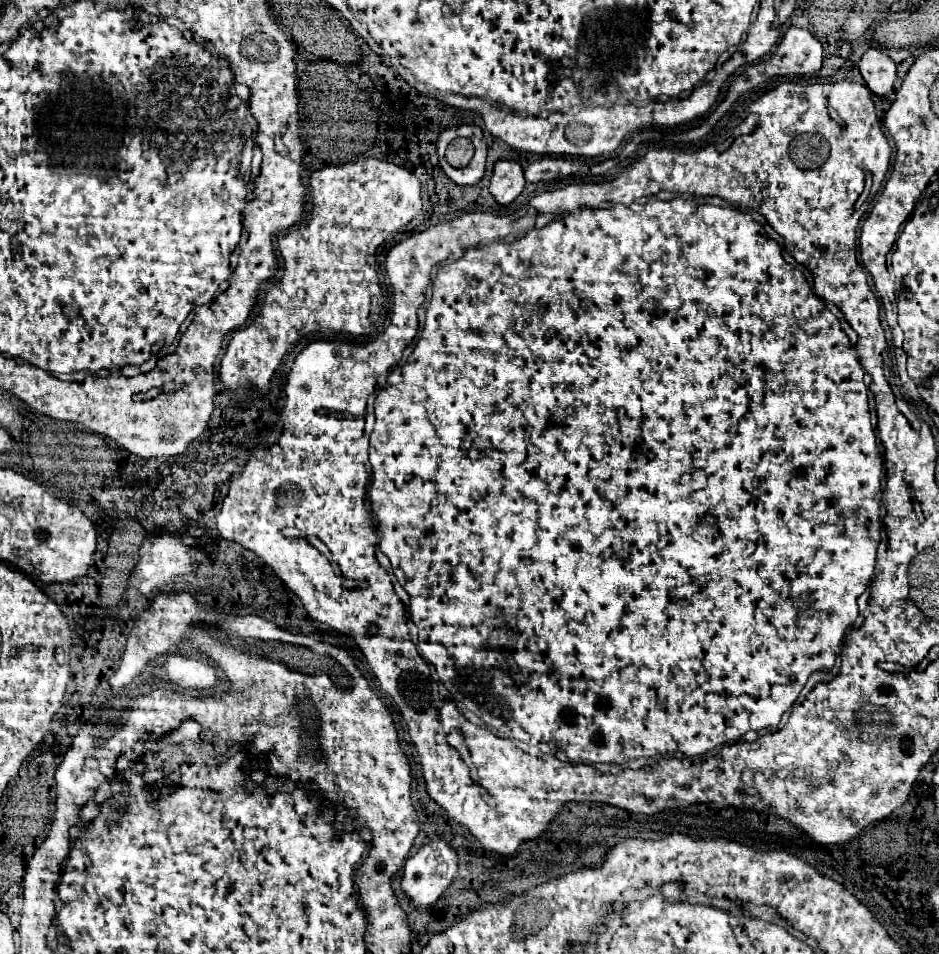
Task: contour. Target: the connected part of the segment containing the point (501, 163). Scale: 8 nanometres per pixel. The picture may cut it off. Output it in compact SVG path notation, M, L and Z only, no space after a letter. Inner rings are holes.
M498 160L490 178L490 192L498 204L510 204L524 190L524 170L512 160Z

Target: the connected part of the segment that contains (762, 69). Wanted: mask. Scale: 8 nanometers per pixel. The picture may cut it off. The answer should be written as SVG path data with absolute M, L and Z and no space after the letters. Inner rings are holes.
M790 28L776 52L763 62L752 64L746 72L755 84L761 84L773 76L798 76L798 74L814 74L822 68L824 52L822 44L802 28Z

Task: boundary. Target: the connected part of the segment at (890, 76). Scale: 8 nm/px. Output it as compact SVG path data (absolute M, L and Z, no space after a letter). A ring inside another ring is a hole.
M870 48L860 58L858 68L860 68L860 74L862 74L866 86L876 96L886 96L894 88L894 82L896 82L896 64L884 52L880 52L876 48Z

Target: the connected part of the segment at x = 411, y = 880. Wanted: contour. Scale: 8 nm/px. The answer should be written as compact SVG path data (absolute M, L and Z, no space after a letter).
M434 840L418 850L412 858L404 864L404 876L402 876L402 890L412 898L412 902L418 908L432 906L442 892L452 884L454 876L458 872L458 852L444 840Z

